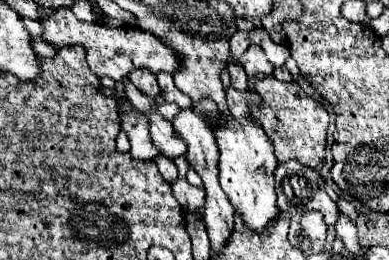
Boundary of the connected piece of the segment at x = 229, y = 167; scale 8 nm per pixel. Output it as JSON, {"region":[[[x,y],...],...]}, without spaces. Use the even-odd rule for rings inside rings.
{"region":[[[203,100],[197,108],[193,108],[197,114],[207,114],[209,118],[217,120],[221,126],[217,128],[217,146],[219,146],[219,182],[223,192],[227,194],[229,202],[233,204],[235,212],[243,218],[243,222],[255,230],[265,230],[275,218],[281,214],[281,208],[277,206],[277,192],[275,192],[275,180],[273,172],[277,168],[277,160],[273,154],[273,146],[267,140],[263,128],[259,124],[253,124],[249,120],[221,120],[215,102]]]}

